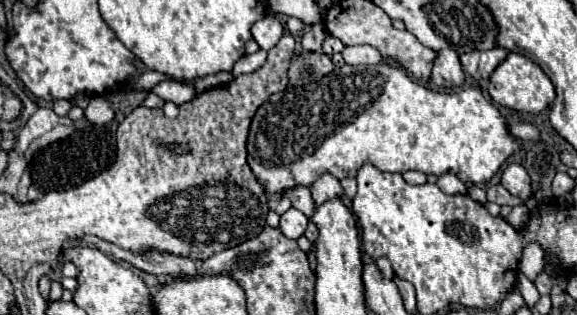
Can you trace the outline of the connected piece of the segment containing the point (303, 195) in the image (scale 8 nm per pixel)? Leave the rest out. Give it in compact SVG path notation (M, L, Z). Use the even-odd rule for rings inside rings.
M297 187L297 189L289 189L285 195L291 199L291 203L293 203L295 209L303 211L307 217L313 217L315 203L313 203L313 197L311 197L311 191L309 189Z

